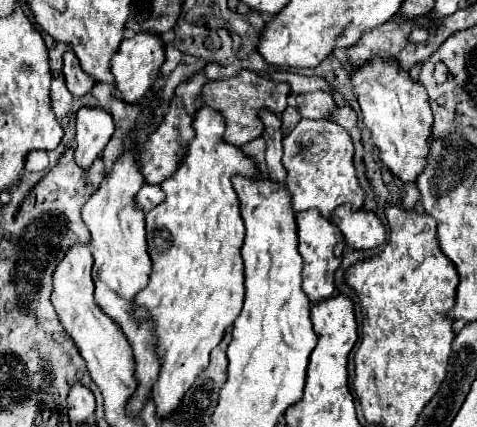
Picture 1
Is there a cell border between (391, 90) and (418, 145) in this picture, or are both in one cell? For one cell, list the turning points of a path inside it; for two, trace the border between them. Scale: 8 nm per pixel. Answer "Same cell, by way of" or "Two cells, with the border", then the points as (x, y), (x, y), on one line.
Same cell, by way of (401, 119)

